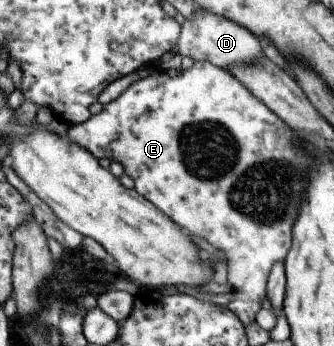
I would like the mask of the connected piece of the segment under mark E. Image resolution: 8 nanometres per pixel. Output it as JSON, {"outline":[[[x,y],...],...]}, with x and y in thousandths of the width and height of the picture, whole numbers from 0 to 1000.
{"outline":[[[626,176],[584,179],[578,191],[554,205],[533,202],[524,225],[500,220],[491,205],[455,214],[437,228],[395,243],[374,266],[338,295],[311,303],[311,315],[266,350],[246,361],[207,367],[201,390],[210,402],[254,434],[272,436],[293,460],[320,457],[326,465],[356,468],[371,497],[404,526],[404,549],[434,566],[440,578],[464,587],[494,618],[524,633],[545,656],[557,659],[569,676],[611,688],[644,717],[680,737],[683,751],[683,815],[698,838],[674,850],[641,850],[587,838],[584,832],[524,832],[536,847],[584,855],[614,873],[638,873],[647,882],[677,884],[692,893],[734,942],[746,942],[766,928],[769,905],[784,893],[781,867],[799,861],[802,809],[811,783],[832,757],[853,757],[871,723],[877,699],[877,653],[883,630],[895,624],[904,587],[916,578],[916,555],[928,543],[928,494],[940,486],[946,462],[922,442],[910,410],[892,387],[832,332],[796,295],[787,295],[743,249],[734,249],[686,199],[653,194]]]}

